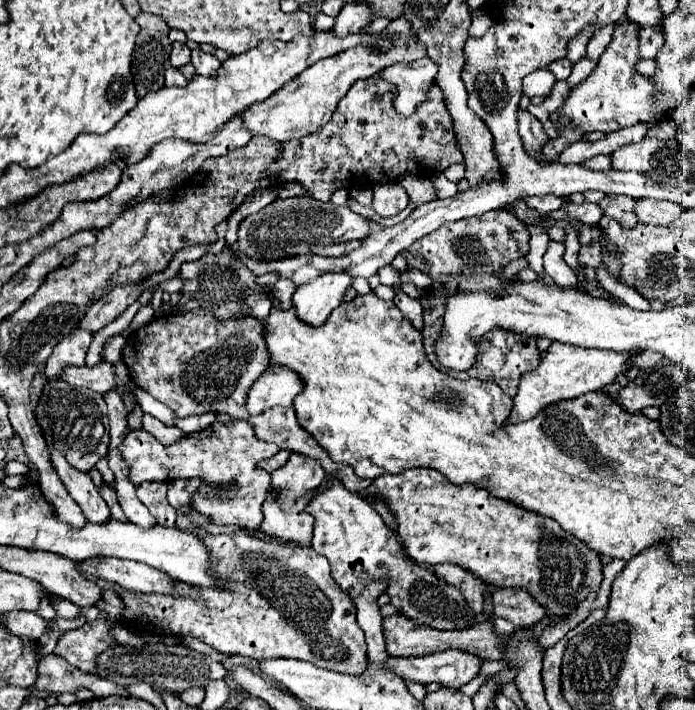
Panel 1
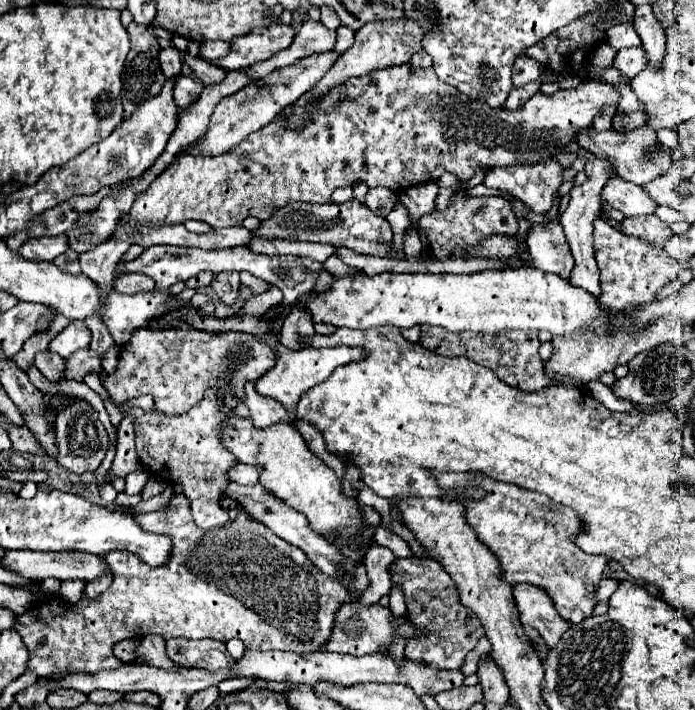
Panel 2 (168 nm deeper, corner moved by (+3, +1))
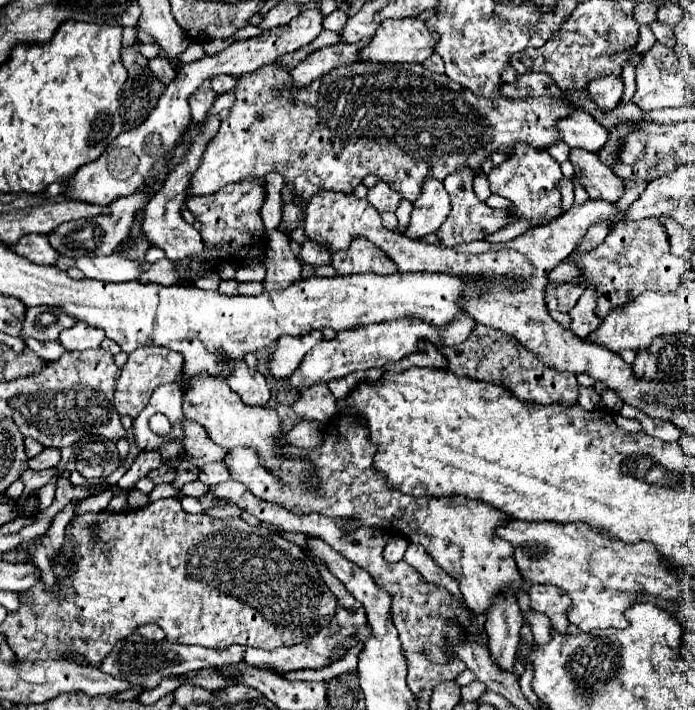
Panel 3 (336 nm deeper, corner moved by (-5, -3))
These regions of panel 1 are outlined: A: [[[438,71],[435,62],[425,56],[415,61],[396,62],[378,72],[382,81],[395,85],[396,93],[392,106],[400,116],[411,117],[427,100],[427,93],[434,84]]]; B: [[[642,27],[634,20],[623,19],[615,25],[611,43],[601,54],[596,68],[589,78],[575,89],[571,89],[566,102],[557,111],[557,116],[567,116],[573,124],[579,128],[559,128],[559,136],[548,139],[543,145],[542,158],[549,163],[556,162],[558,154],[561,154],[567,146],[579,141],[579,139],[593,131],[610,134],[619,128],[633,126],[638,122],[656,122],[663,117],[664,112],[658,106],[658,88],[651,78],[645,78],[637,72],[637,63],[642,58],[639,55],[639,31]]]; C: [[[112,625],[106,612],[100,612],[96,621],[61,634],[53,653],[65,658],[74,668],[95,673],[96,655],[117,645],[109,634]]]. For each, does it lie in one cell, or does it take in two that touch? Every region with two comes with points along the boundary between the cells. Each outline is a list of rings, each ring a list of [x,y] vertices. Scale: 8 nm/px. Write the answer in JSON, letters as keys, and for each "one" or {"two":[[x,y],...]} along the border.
{"A":"one","B":"one","C":"one"}

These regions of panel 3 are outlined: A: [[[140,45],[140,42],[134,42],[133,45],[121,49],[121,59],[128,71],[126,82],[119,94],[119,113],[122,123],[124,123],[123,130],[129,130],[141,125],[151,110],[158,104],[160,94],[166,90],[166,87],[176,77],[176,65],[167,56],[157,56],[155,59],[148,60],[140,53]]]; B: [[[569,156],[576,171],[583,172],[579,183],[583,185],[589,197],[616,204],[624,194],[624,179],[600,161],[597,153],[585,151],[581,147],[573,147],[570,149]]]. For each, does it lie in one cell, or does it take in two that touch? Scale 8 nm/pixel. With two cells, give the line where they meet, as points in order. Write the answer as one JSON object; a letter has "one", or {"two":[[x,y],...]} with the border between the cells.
{"A":{"two":[[149,60],[147,62],[148,67],[158,79],[167,85]]},"B":"one"}

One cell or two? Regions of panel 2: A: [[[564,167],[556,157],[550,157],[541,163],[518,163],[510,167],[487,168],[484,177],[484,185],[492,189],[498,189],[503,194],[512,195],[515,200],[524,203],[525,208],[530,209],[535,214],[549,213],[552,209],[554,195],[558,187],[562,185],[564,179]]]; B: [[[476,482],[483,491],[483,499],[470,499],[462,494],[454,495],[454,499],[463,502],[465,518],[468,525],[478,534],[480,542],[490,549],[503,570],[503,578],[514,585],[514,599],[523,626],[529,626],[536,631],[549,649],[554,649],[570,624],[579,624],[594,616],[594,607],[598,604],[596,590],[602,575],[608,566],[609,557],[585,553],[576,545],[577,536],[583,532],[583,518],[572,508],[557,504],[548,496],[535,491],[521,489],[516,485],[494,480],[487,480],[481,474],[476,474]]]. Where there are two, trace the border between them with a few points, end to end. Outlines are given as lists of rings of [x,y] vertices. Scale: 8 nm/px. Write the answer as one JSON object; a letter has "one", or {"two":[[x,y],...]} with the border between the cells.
{"A":"one","B":{"two":[[514,585],[520,582],[527,582],[542,588],[551,598],[557,614],[569,624]]}}

